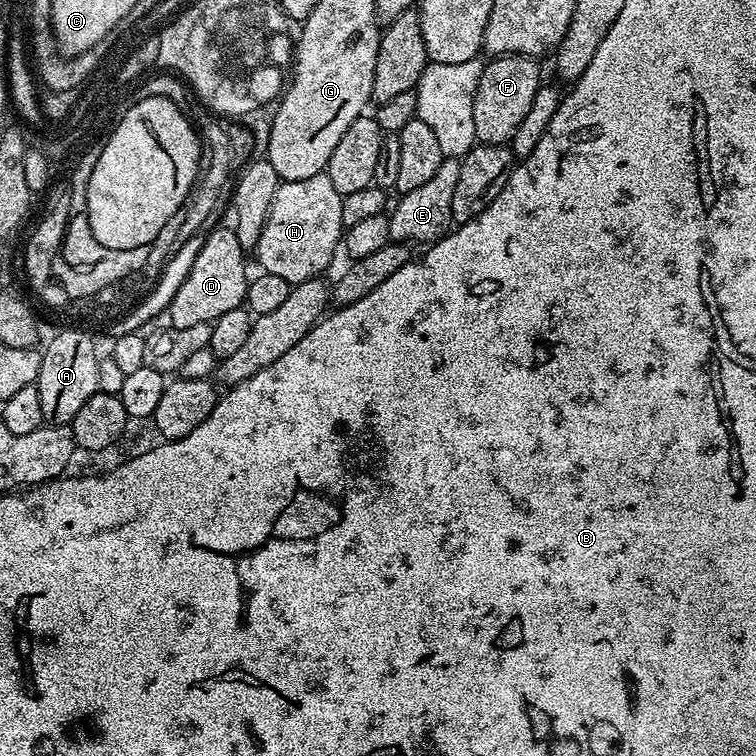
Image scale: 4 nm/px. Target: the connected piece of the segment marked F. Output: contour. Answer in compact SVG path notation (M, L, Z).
M497 56L483 65L478 82L478 90L474 94L474 130L476 139L481 144L508 144L514 130L518 130L522 118L526 118L530 106L534 102L534 94L540 88L542 77L540 68L531 56Z

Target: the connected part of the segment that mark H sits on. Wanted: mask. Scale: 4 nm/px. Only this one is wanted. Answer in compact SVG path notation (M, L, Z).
M326 174L305 180L286 180L274 194L266 226L254 249L263 271L286 278L290 285L317 279L328 268L342 244L342 197Z

